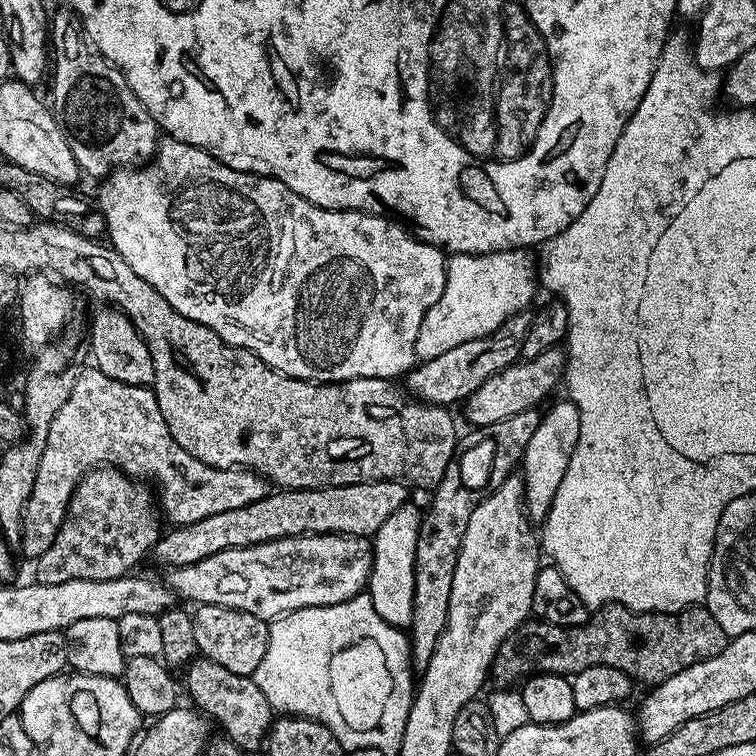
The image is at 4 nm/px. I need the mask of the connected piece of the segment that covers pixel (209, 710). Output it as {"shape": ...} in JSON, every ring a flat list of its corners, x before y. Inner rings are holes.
{"shape":[[197,658,190,665,192,673,188,676,188,696,199,711,207,714,213,721,220,720,224,727,223,735,234,741,245,753,261,751,268,730,272,727,274,710,266,702,266,694,258,690,252,676,234,674,226,666,207,658],[216,719,216,720,215,720]]}

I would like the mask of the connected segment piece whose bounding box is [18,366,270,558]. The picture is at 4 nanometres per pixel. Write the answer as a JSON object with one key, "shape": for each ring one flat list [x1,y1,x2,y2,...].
{"shape":[[84,366,76,372,70,398,54,414,54,422,50,422,38,478,34,478,34,490,24,507,19,551,35,558,50,550,50,542,54,542,68,514,68,504,80,479,101,466,119,468,127,476,148,482,156,476,158,504,164,507,163,515,166,520,168,515,167,523,172,526,250,506,270,493,269,481,249,468,211,468,182,450,166,426,162,410,158,410,156,393,151,387,130,386,102,374,100,368]]}

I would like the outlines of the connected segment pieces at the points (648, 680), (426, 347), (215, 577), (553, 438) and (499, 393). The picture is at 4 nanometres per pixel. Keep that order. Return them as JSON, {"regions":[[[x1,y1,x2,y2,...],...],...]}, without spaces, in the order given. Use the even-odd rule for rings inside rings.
{"regions":[[[603,604,582,626,563,628,528,622,517,628,496,651,490,676,500,683,497,685,512,686,515,680,520,682,541,672,571,678,582,670,590,670,590,666,614,666,614,670,622,670,633,681,655,686,666,682,666,678,674,678,686,666,694,666,694,662,706,662,706,658,722,654,729,639,728,632,718,626,718,618,704,606,669,614,631,612,621,604]],[[512,248,509,252,487,252,481,256,453,255,447,261,448,273,442,298,438,298,434,306,430,306,422,322,422,330,418,332,417,357,421,361,438,358,438,354,446,354,446,350,454,350,454,346,462,346,462,342,489,336,511,316,525,311,529,307,528,303,536,296,536,288,538,289,538,264,537,261,532,261,532,254,531,251,522,248]],[[310,533,304,536,283,537,267,540,248,548,222,550,203,558,193,565,171,569,166,584,177,597,193,600,193,605,213,604,242,610,266,621,314,606,330,606,346,602,365,591,371,576,373,541,367,536,348,536,346,533]],[[561,398,557,404,549,403,547,405,548,413,545,411,540,417,540,425,538,430,534,430,533,437,530,438,528,448,524,451,522,461,522,472,524,468,524,504,527,515,533,521,543,521,547,516,550,506,554,502,554,494,558,494,558,486,562,486,562,478,566,478,566,470,570,466,570,458,574,454,574,450,578,446,578,438,582,430,582,422,580,421,580,411,578,406,567,398]],[[560,346,538,354,538,358,533,360,521,359,519,362,511,364,506,370,502,370,496,376,491,376,486,382,482,382,482,386,478,386,478,390,468,396,466,407,468,407,469,422,488,430,493,424,514,418,514,414,539,409,541,407,539,404,543,405,549,399,547,396,559,384,561,387,567,367,567,355,565,349]]]}

